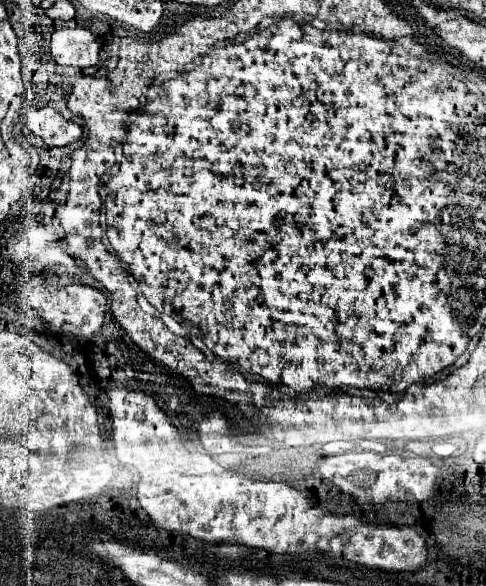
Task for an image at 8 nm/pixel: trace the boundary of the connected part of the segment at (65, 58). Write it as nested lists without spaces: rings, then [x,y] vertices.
[[[61,28],[51,36],[51,54],[61,66],[89,68],[99,60],[99,46],[87,28]]]

